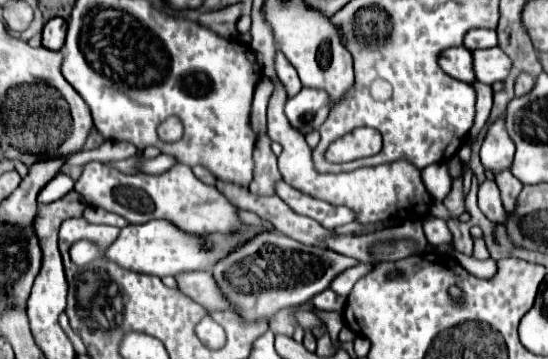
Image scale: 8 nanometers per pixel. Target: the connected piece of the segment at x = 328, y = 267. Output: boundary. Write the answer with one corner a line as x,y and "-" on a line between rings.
262,233
250,239
250,243
242,243
210,267
218,287
222,287
222,295
230,299
230,303
238,303
242,311
238,315
246,321
264,319
270,321
280,309
304,305
312,301
314,295
330,287
330,281
342,273
344,269
358,263
352,257
338,255
334,251
324,251
316,247
302,245
282,233

